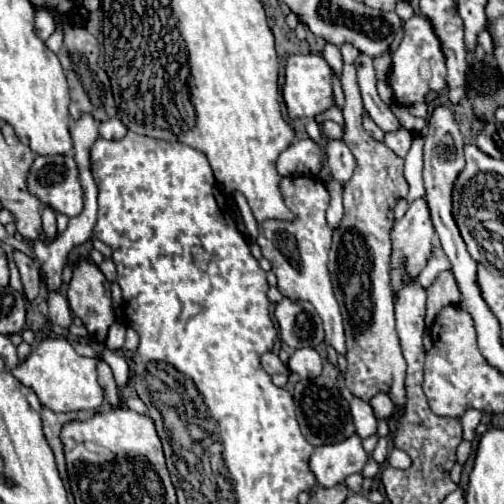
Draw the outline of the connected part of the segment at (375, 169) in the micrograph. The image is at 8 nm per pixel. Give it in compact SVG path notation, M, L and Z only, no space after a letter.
M345 43L341 47L343 55L343 75L341 85L345 93L345 135L343 141L355 155L357 167L353 177L343 185L343 221L341 227L333 231L333 247L329 253L329 273L335 283L335 297L339 301L345 325L345 347L347 347L347 389L367 401L371 395L385 391L391 395L395 405L405 403L405 359L399 349L399 339L395 333L393 317L393 291L389 285L389 255L391 239L389 231L393 227L393 207L407 195L409 185L403 175L405 159L395 155L385 143L373 139L365 133L361 125L363 101L355 79L355 55L359 51Z

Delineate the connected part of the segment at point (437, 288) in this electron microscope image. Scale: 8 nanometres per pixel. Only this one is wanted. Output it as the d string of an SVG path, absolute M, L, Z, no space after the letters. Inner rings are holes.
M443 271L437 275L433 285L427 289L427 327L433 325L433 319L437 313L447 305L457 305L461 299L461 293L457 289L455 277L451 271Z

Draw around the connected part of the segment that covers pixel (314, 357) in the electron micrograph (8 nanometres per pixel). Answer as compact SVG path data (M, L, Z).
M311 347L295 349L293 355L289 357L289 369L293 373L297 373L299 377L315 377L315 375L319 375L319 371L323 369L321 363L323 363L321 355Z

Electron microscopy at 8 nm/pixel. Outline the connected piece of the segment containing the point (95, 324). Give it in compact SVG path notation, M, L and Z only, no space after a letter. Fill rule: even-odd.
M81 259L77 269L73 271L73 279L67 291L71 311L83 321L89 335L103 343L107 339L107 331L115 321L113 305L111 305L111 289L105 275L97 265L85 263Z

